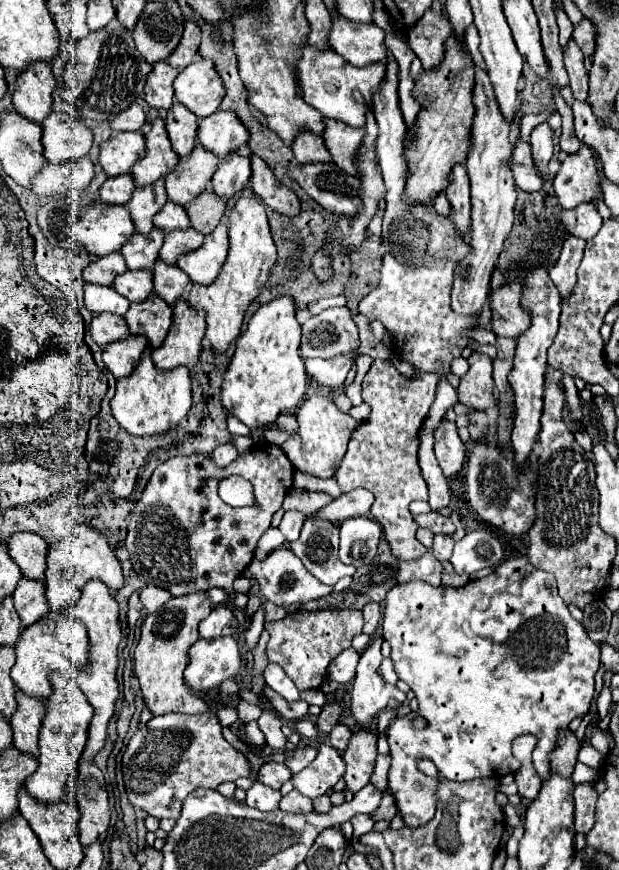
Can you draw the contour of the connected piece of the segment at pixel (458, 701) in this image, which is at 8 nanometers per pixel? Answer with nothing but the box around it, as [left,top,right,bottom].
[383,556,599,826]

